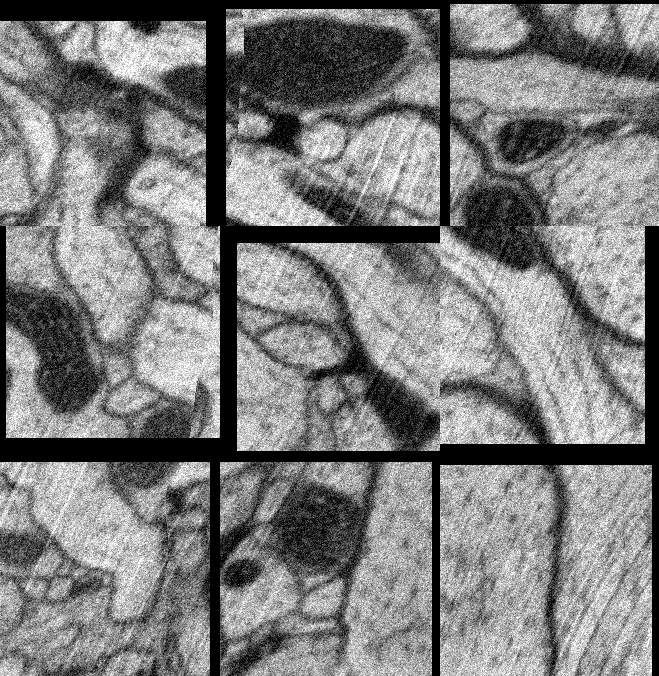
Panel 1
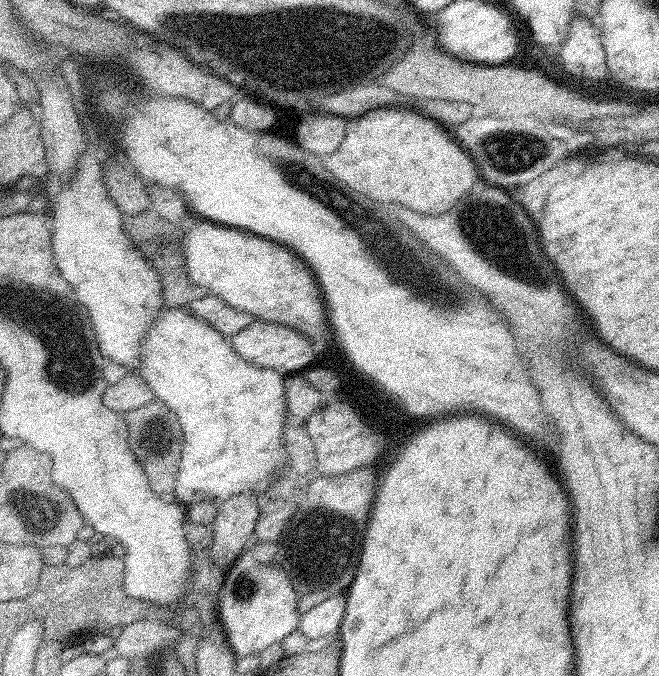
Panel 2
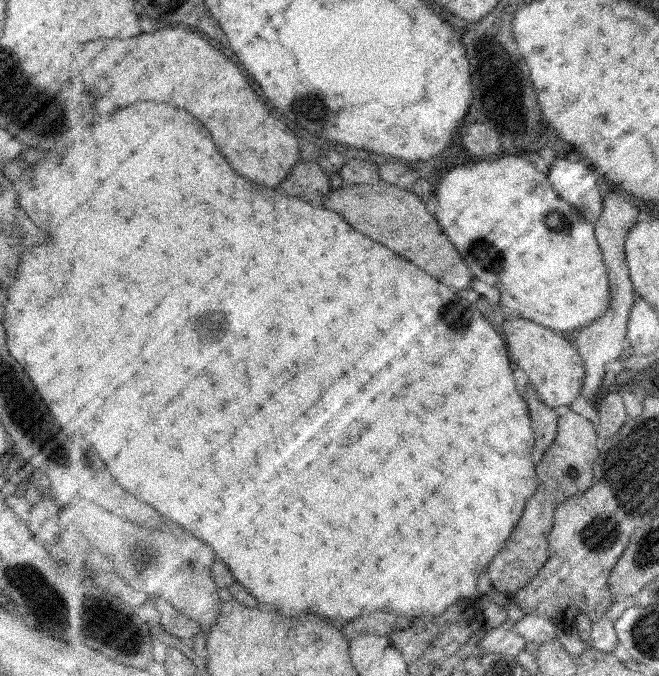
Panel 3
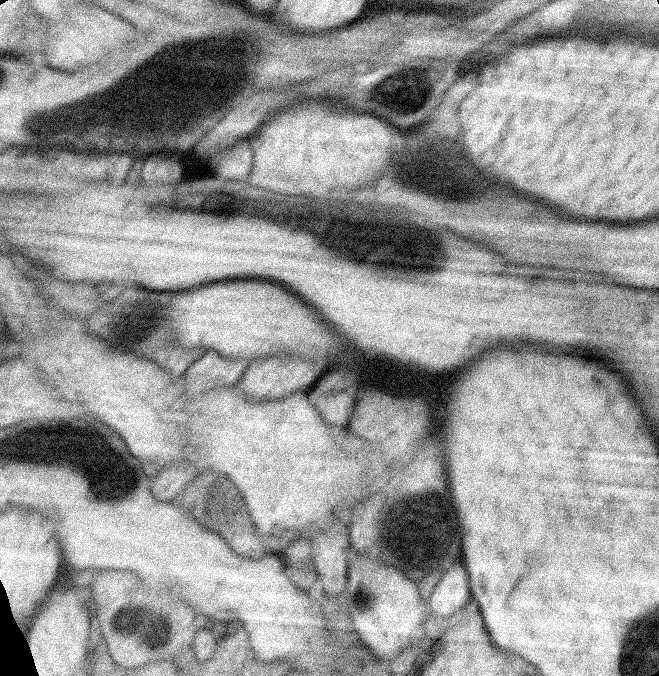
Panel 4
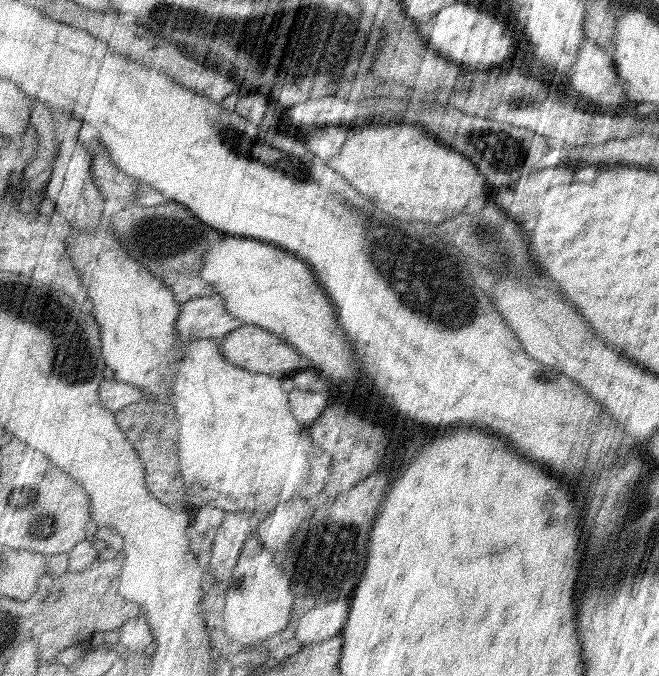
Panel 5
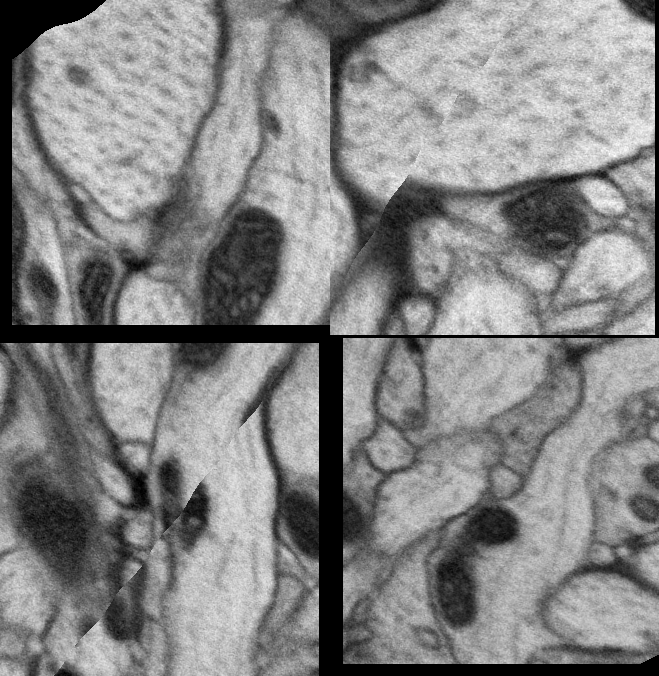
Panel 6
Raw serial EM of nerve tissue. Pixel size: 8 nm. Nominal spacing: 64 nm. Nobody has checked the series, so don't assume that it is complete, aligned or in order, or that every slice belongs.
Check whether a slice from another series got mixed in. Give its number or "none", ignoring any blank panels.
3

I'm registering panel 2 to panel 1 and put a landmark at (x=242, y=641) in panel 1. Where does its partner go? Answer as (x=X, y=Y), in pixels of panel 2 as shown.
(x=253, y=661)

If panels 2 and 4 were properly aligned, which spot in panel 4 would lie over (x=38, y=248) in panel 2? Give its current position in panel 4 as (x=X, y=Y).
(x=29, y=389)

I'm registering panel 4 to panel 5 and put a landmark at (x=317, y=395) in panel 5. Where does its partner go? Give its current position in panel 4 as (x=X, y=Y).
(x=344, y=395)

